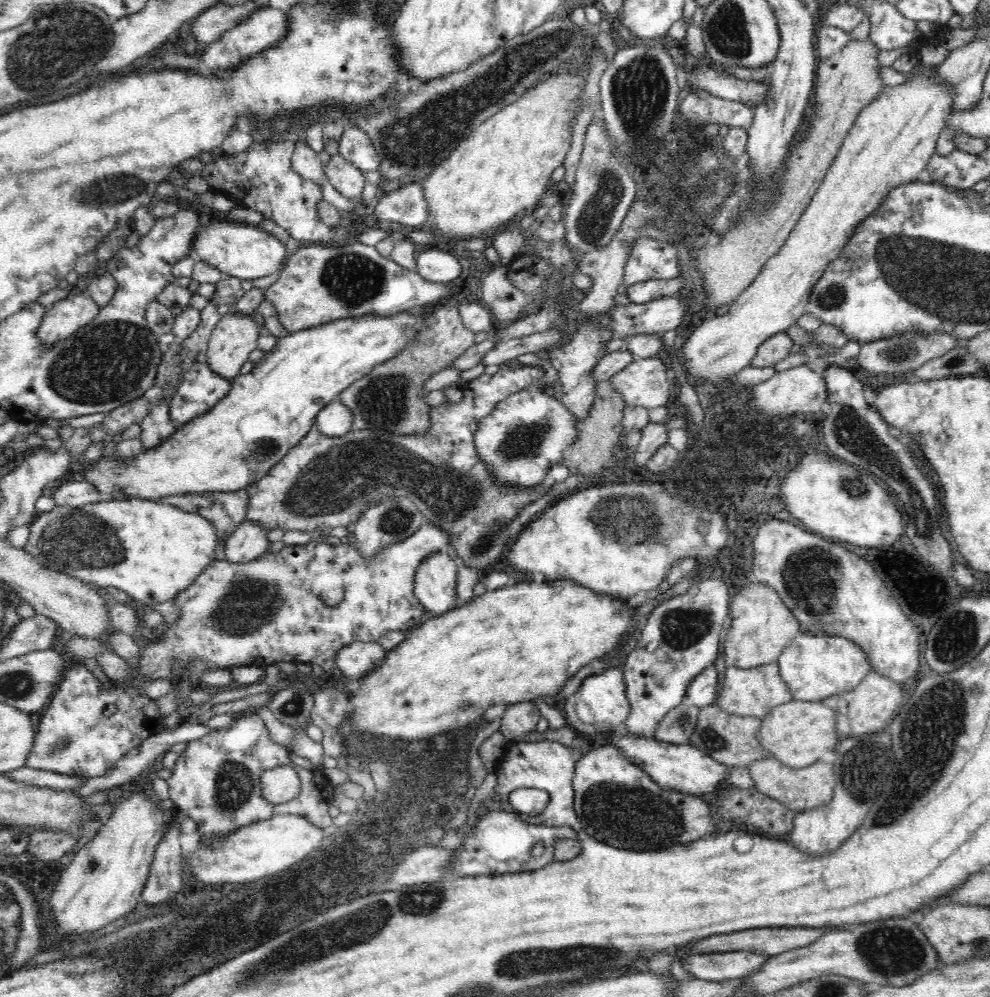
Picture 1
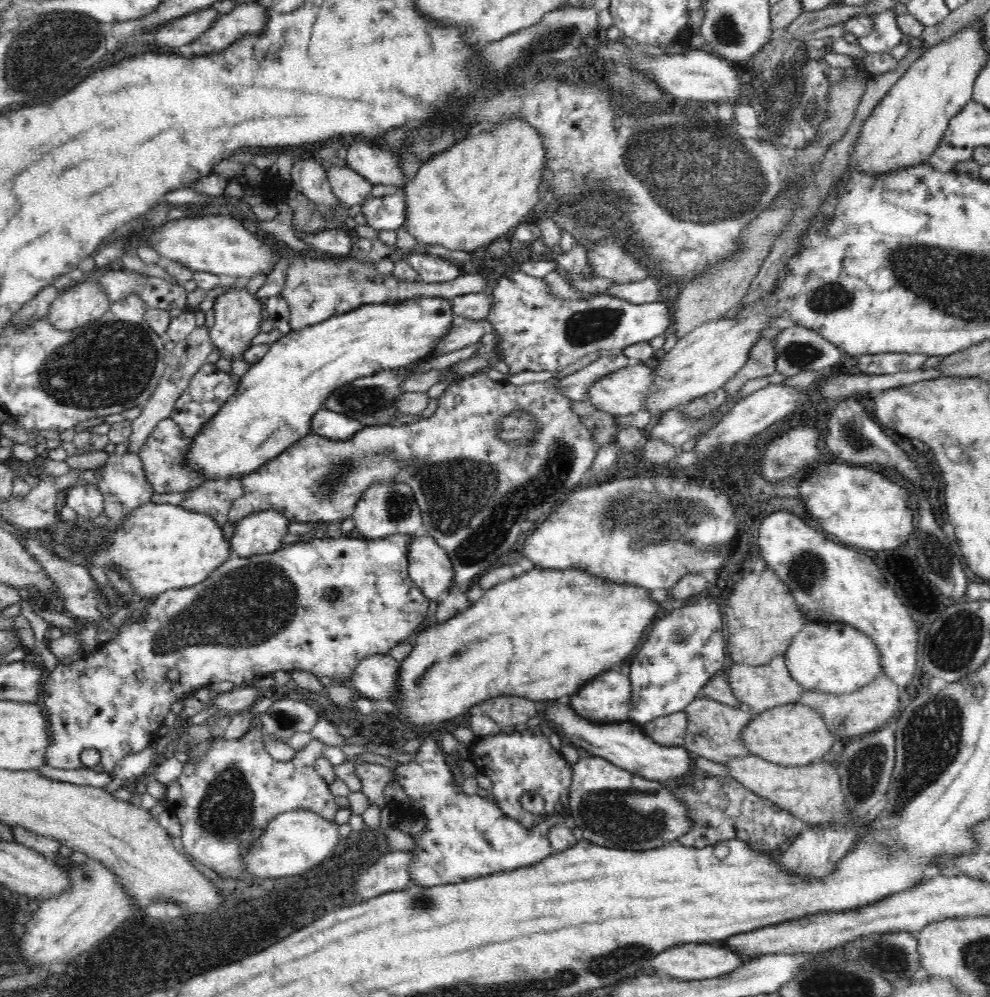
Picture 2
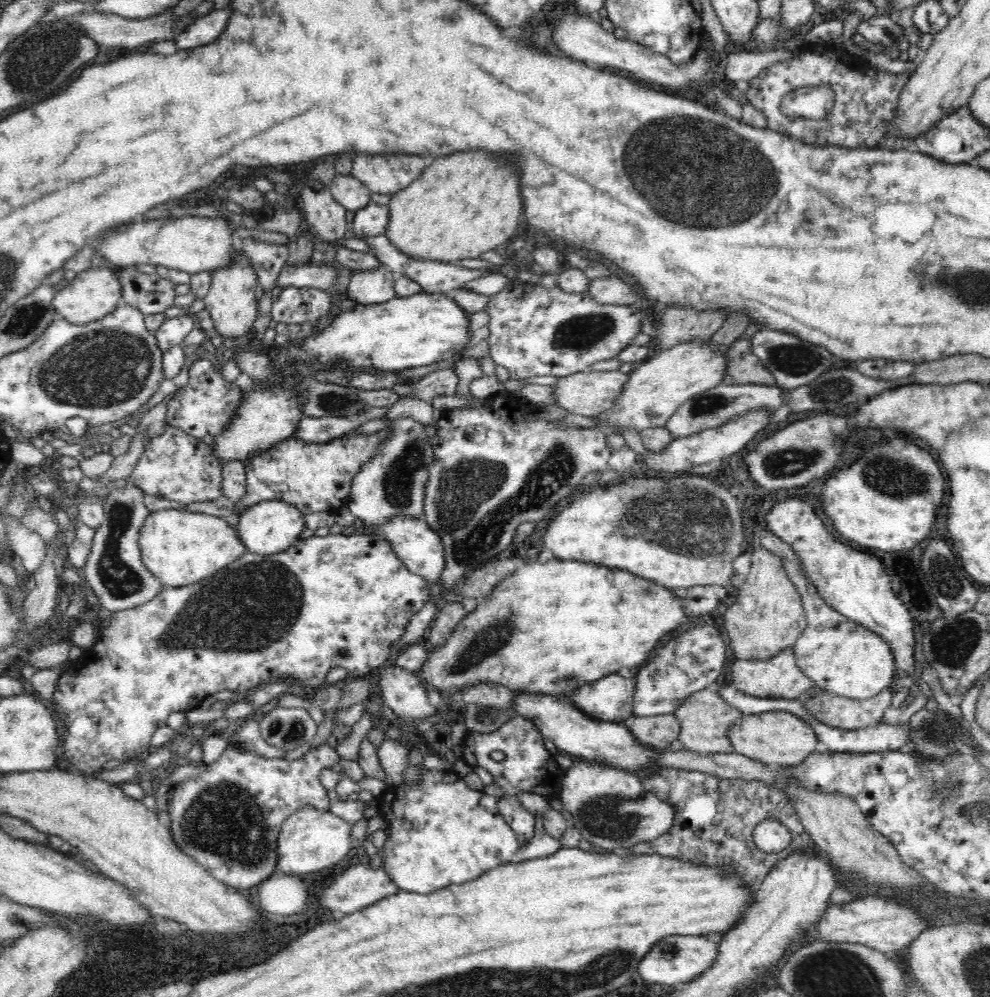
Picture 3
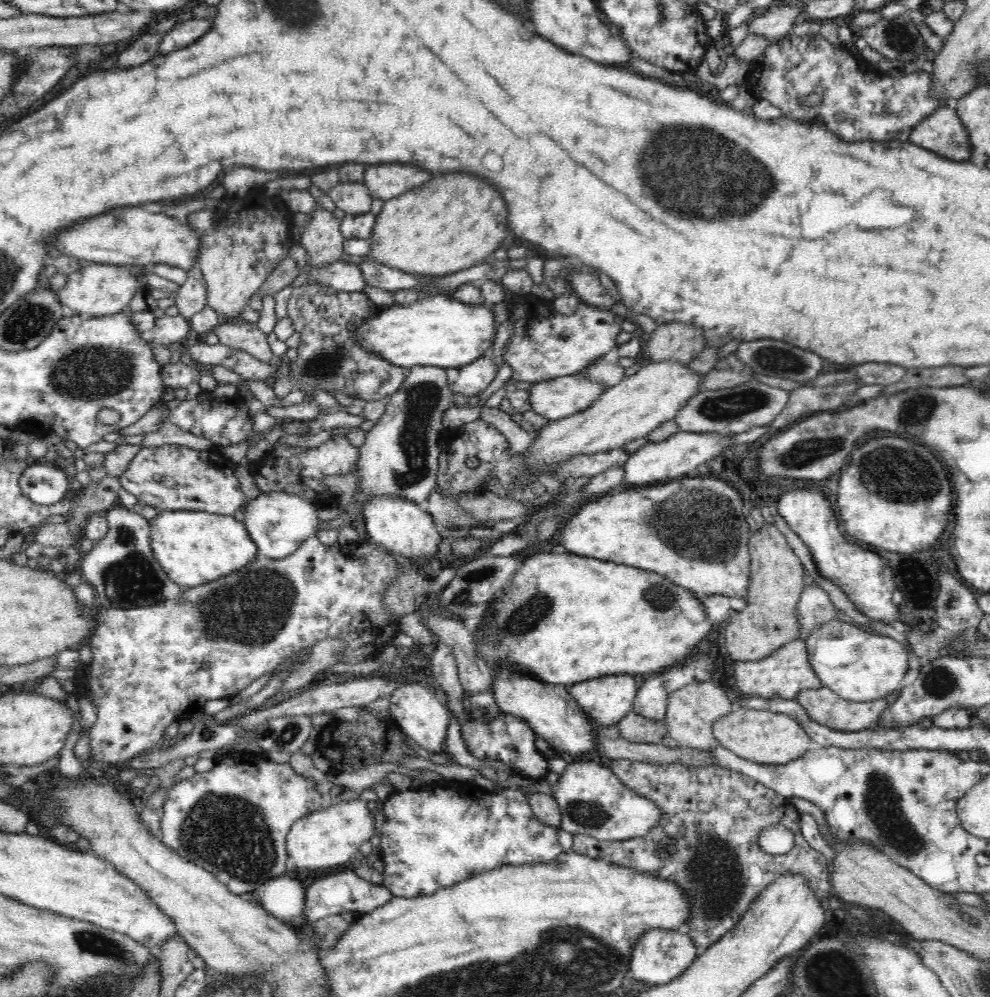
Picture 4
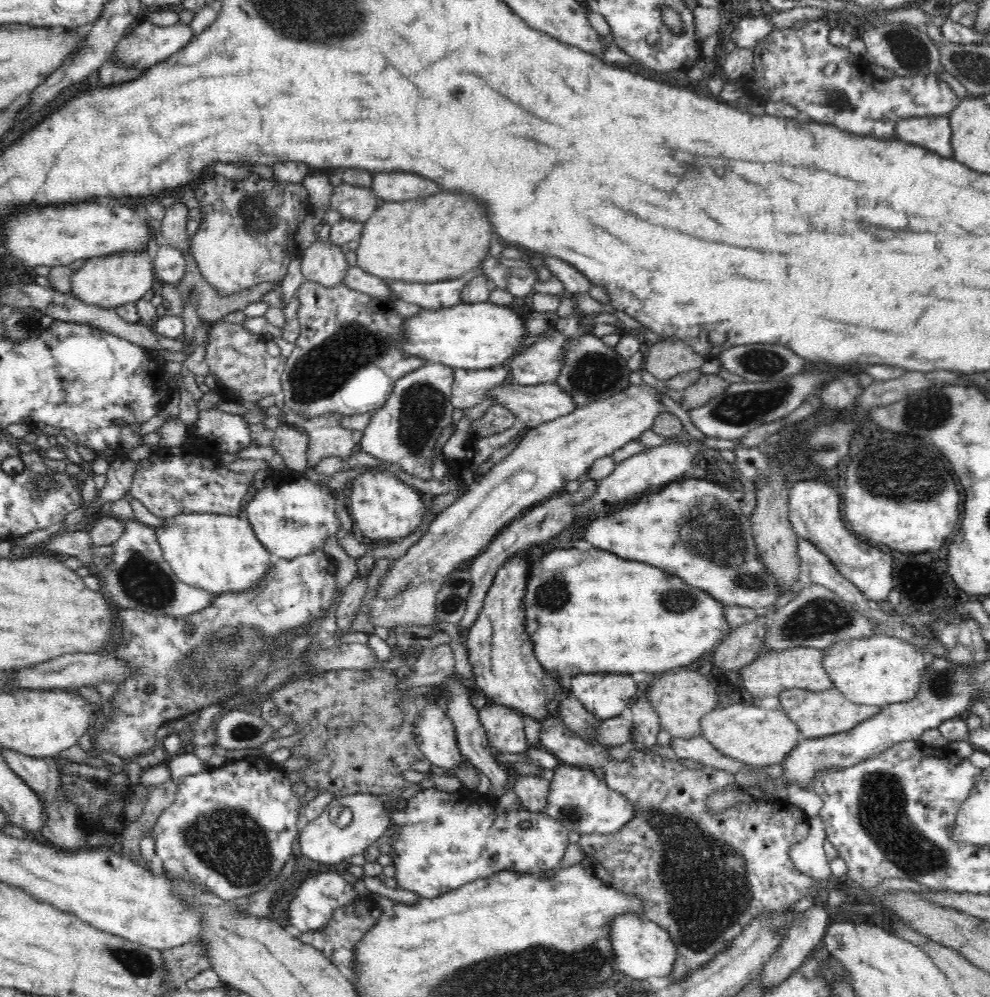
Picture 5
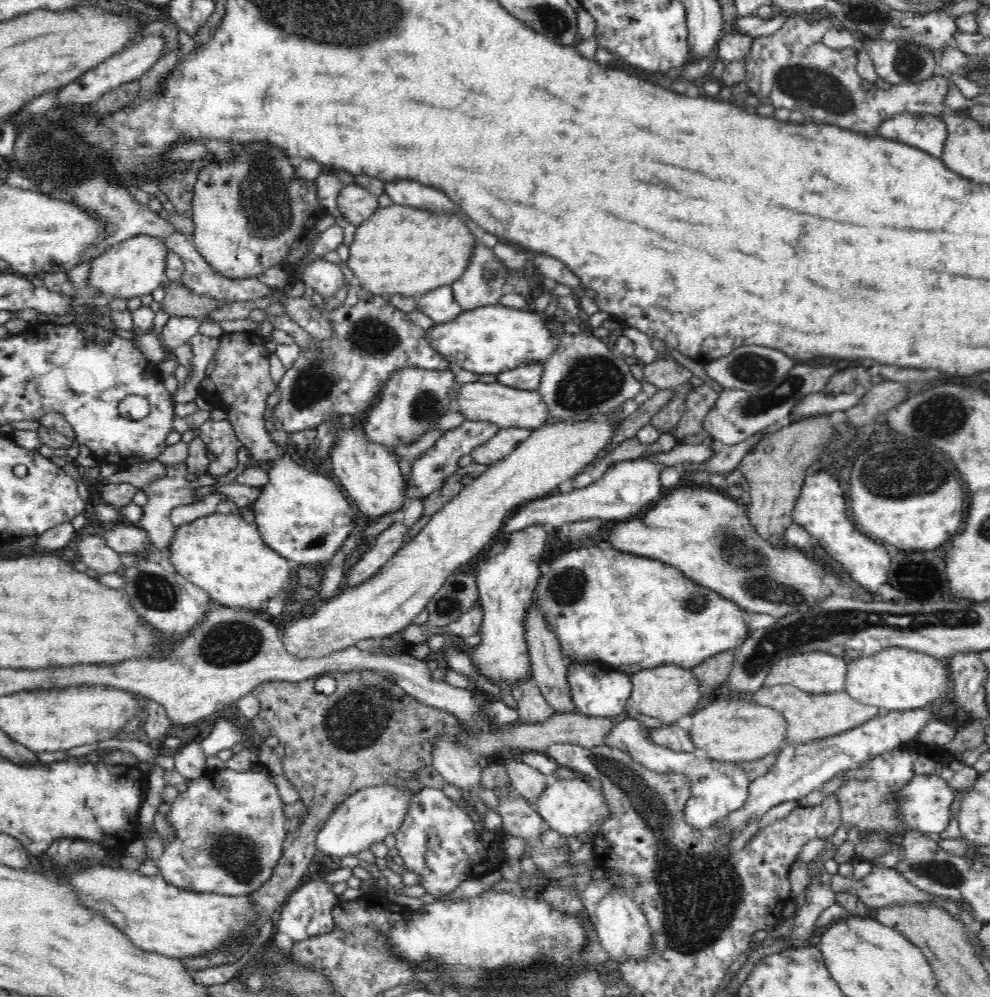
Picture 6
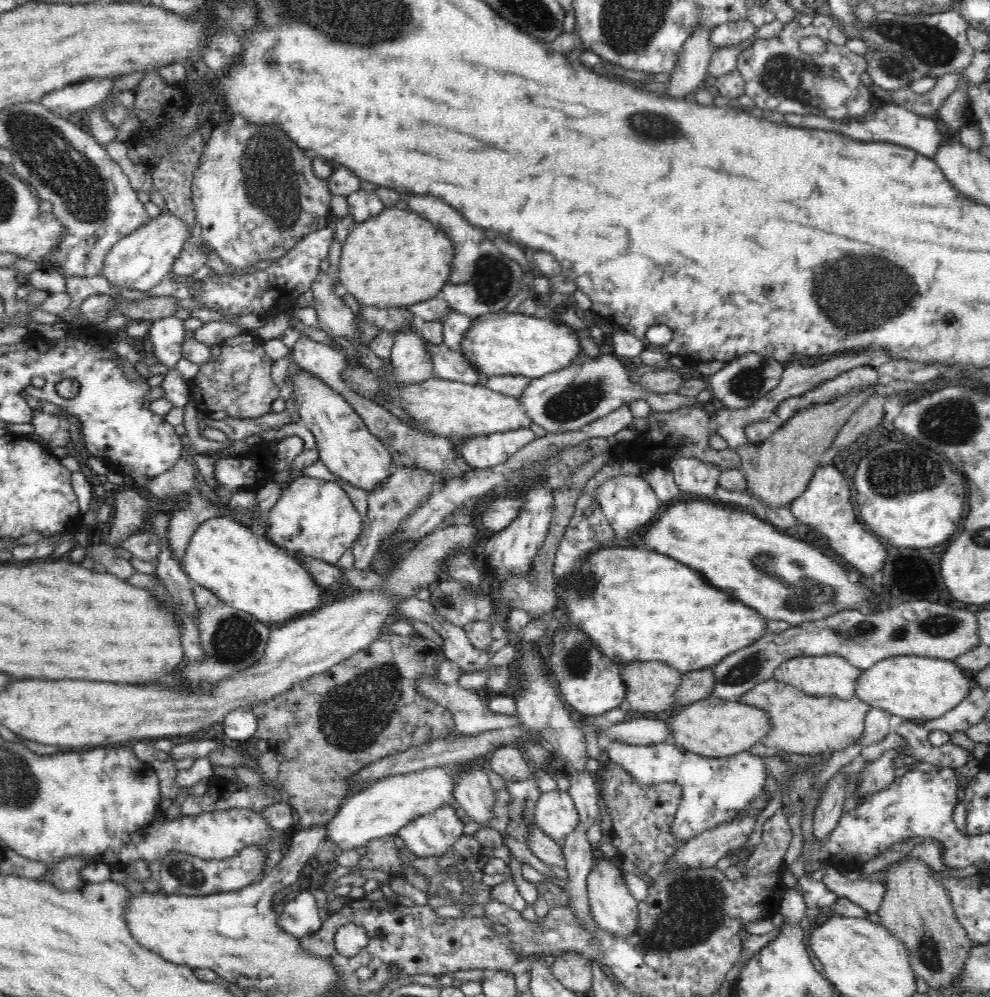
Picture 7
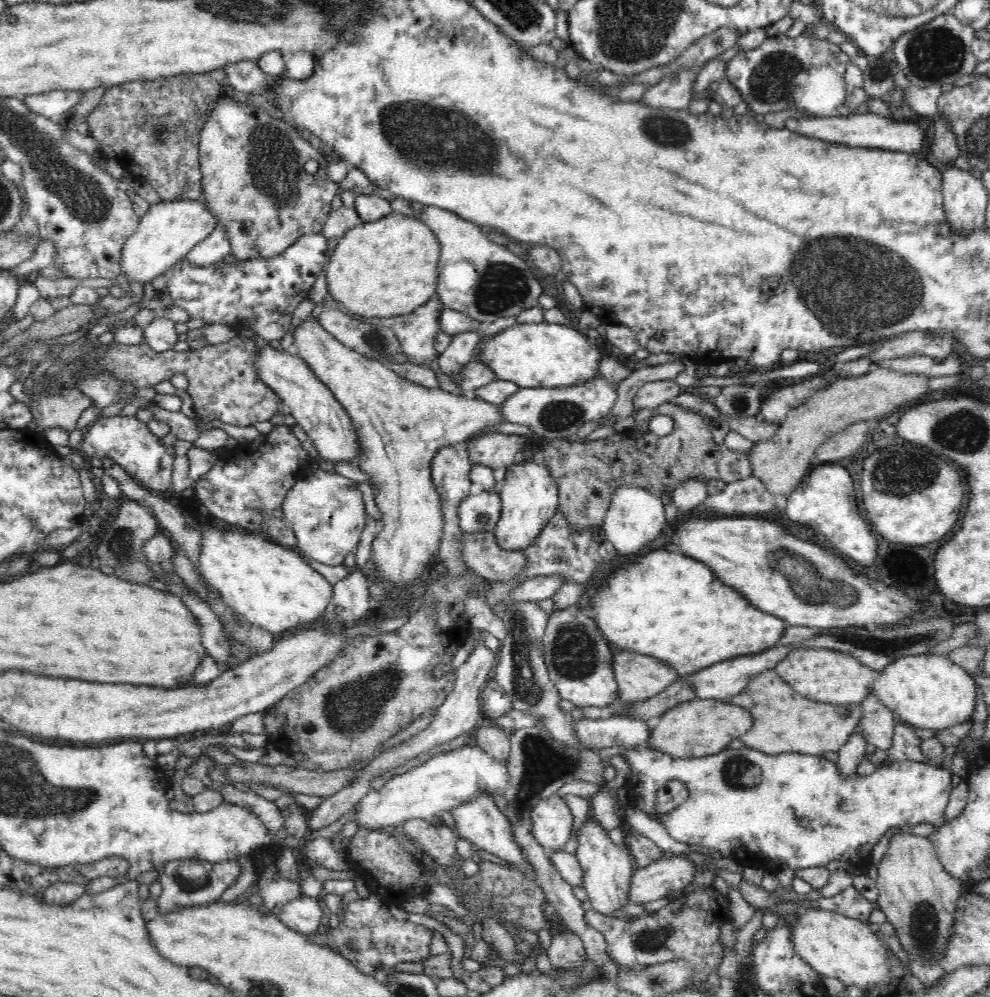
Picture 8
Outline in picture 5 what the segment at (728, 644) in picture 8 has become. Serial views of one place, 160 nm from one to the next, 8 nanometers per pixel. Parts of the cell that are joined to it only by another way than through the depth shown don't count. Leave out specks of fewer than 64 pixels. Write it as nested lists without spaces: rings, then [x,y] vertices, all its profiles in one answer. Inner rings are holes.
[[[573,546],[552,550],[530,566],[522,608],[526,613],[526,633],[530,635],[534,654],[542,668],[552,678],[560,677],[566,682],[577,673],[631,675],[633,672],[655,674],[682,669],[710,652],[731,632],[724,604],[712,595],[688,586],[678,576],[662,569],[594,546],[588,551]]]

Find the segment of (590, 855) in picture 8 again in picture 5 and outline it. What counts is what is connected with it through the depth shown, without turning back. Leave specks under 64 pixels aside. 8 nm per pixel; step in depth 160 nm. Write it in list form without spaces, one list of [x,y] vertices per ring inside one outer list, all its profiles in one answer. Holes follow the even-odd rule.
[[[622,914],[616,916],[611,922],[610,945],[614,949],[615,964],[618,971],[626,976],[646,980],[650,976],[668,976],[673,971],[674,961],[678,957],[678,951],[674,947],[674,941],[656,923],[647,920],[644,916],[636,914]]]

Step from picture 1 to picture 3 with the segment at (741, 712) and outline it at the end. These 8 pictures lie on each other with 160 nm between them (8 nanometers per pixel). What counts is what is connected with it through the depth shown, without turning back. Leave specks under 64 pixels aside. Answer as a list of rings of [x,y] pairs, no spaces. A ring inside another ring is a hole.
[[[788,647],[775,654],[772,658],[765,661],[740,660],[732,664],[732,685],[750,696],[765,699],[786,699],[792,700],[799,698],[805,690],[815,687],[814,682],[810,681],[796,662],[794,647]]]

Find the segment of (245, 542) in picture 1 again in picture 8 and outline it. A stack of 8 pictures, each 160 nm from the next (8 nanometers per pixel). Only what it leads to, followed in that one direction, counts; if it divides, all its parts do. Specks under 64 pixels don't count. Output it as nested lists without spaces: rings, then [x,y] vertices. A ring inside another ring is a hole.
[[[319,469],[306,471],[288,490],[282,502],[282,513],[284,521],[292,524],[299,552],[330,566],[342,564],[350,552],[357,550],[368,516],[358,483],[341,474]]]

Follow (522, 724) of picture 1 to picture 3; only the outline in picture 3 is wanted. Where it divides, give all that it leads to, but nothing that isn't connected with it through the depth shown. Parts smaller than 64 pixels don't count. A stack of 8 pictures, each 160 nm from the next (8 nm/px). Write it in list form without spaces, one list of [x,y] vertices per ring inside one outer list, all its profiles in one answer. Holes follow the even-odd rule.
[[[478,682],[463,690],[463,700],[467,704],[511,709],[513,692],[506,686],[496,685],[494,682]]]

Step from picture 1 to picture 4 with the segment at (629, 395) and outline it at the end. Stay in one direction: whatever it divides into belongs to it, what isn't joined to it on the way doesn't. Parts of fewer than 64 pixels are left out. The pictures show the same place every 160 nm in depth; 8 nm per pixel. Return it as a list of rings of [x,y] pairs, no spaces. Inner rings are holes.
[[[577,374],[534,383],[526,389],[535,414],[558,421],[590,407],[604,394],[604,387]]]

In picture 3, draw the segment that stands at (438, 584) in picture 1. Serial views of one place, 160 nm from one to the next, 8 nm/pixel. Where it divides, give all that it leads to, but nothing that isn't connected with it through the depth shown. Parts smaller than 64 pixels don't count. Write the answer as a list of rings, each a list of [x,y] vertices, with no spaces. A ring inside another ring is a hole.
[[[396,515],[390,522],[378,526],[375,534],[391,544],[393,551],[410,572],[424,577],[430,584],[435,584],[441,578],[445,567],[445,548],[439,535],[430,528],[424,517],[416,520]]]

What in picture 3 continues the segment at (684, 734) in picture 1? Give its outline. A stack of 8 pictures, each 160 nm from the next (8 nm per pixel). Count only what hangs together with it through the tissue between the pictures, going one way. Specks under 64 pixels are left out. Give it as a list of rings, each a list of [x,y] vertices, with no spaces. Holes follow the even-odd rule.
[[[674,713],[656,716],[633,715],[626,721],[633,737],[642,744],[656,749],[668,749],[670,743],[680,734],[680,721]]]

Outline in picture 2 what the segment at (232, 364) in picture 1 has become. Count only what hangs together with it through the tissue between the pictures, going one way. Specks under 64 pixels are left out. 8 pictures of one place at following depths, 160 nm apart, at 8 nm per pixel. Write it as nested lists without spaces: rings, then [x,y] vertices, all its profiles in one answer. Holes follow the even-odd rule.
[[[237,285],[229,286],[222,295],[218,296],[213,309],[215,323],[209,328],[212,344],[218,348],[222,359],[225,358],[232,362],[252,346],[251,340],[260,334],[260,324],[265,318],[265,313],[260,307],[258,298],[246,287],[240,288]]]

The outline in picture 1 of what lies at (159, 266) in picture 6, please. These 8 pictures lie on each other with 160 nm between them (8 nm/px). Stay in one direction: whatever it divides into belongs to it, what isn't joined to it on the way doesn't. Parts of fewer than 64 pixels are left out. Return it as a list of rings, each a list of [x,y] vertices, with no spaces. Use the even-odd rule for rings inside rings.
[[[86,292],[63,298],[44,311],[42,324],[36,335],[44,346],[72,339],[74,334],[90,324],[101,310]]]

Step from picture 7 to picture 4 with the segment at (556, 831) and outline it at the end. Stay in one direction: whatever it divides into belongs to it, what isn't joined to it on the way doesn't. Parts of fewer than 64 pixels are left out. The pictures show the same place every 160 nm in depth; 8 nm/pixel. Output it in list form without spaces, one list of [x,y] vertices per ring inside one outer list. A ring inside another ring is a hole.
[[[598,760],[568,763],[555,784],[544,785],[561,810],[560,829],[574,835],[588,835],[601,841],[625,841],[643,837],[661,815],[660,807],[628,788],[613,770]]]

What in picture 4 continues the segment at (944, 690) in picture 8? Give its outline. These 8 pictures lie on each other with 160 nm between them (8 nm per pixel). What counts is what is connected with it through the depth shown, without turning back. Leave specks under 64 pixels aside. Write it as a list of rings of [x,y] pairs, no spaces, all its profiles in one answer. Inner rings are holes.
[[[830,621],[805,639],[808,661],[823,687],[854,702],[870,702],[894,695],[909,679],[908,649],[886,635],[870,633],[853,624]]]

